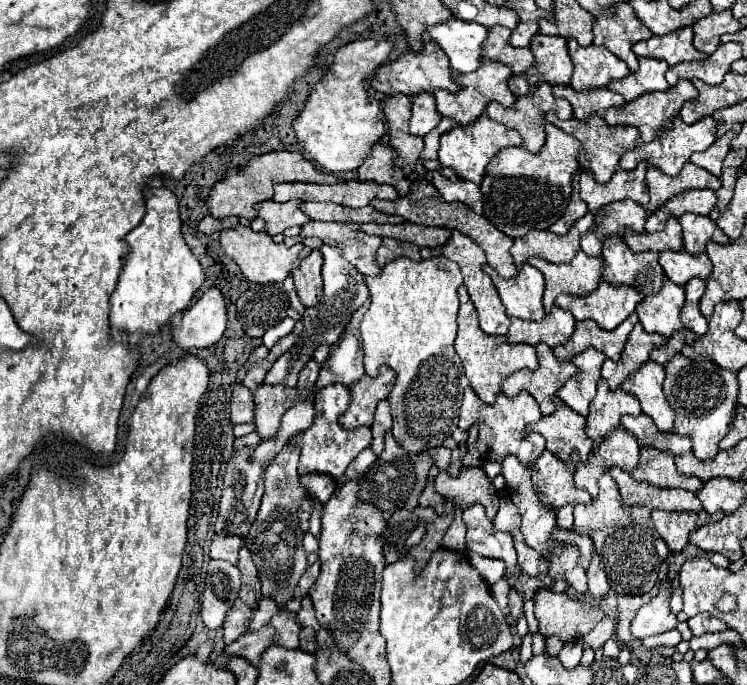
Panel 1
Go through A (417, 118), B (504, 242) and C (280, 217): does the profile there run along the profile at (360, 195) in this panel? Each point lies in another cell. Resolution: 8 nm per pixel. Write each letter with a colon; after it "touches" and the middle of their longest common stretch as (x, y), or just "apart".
A: apart
B: touches (384, 199)
C: touches (287, 201)

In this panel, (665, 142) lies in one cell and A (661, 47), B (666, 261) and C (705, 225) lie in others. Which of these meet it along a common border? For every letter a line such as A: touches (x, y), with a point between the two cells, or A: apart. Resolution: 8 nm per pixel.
A: apart
B: apart
C: apart

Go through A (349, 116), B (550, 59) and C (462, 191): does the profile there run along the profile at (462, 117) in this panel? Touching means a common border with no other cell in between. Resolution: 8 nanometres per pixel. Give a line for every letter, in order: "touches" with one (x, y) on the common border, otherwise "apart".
A: apart
B: touches (509, 87)
C: apart

